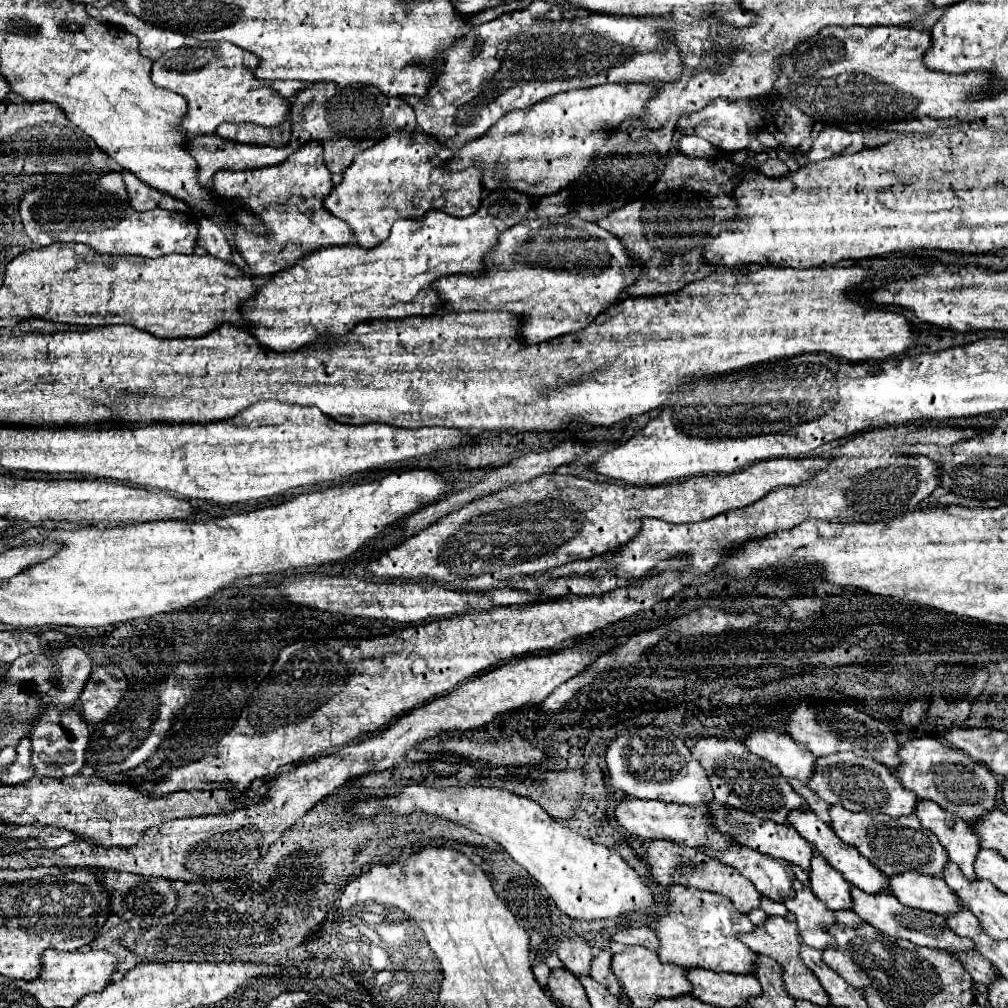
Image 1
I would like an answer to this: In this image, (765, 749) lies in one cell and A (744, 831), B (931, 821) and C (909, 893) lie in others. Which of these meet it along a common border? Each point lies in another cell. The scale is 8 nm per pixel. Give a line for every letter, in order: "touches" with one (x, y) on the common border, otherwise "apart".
A: apart
B: apart
C: apart

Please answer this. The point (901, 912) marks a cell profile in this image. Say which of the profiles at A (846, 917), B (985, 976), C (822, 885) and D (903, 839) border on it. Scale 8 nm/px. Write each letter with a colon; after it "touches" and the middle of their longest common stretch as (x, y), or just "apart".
A: touches (857, 915)
B: touches (962, 950)
C: touches (850, 896)
D: apart

